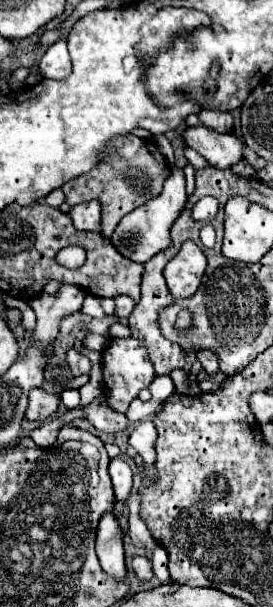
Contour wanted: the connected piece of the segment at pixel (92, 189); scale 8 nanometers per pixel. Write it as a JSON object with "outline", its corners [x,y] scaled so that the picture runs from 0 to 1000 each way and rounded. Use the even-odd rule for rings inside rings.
{"outline":[[[491,221],[432,224],[418,231],[425,231],[418,250],[403,257],[388,257],[322,287],[249,297],[227,306],[256,339],[337,329],[337,326],[366,329],[366,336],[374,336],[374,379],[366,379],[366,386],[388,392],[410,389],[418,376],[432,372],[432,366],[454,353],[484,349],[498,339],[527,336],[535,329],[579,323],[579,316],[593,313],[593,297],[623,287],[623,273],[564,234],[535,234]]]}

